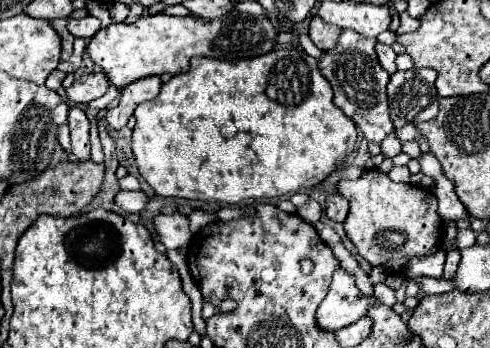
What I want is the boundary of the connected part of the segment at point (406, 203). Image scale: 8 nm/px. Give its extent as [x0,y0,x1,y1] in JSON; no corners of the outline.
[336,168,442,274]

